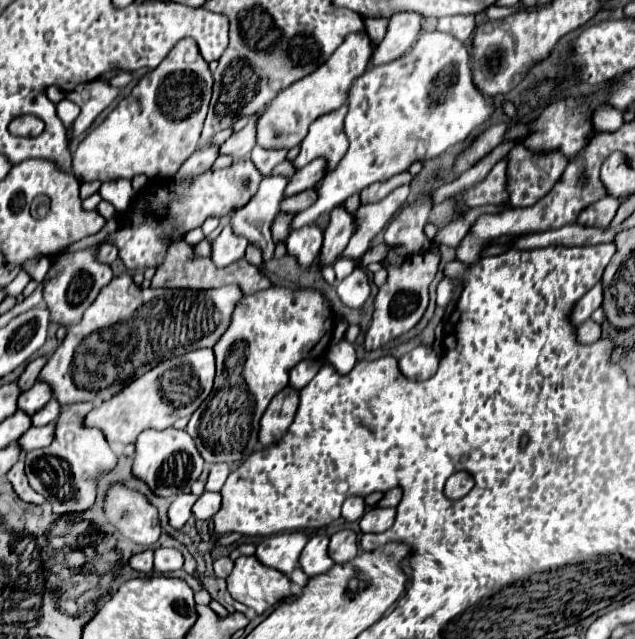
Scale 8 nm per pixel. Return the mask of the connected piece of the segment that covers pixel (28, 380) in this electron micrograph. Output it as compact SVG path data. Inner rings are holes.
M36 358L36 360L32 360L26 366L26 370L18 378L18 388L22 392L26 392L26 390L30 390L34 386L34 382L36 382L36 378L38 378L38 374L40 374L40 370L42 370L44 364L46 364L46 358Z

